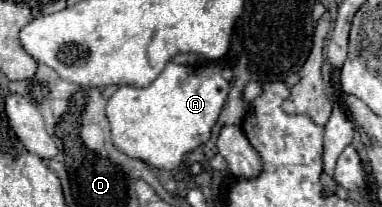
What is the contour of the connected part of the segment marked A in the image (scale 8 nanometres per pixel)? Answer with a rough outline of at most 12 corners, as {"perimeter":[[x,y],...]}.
{"perimeter":[[168,62],[120,86],[116,148],[174,170],[208,142],[230,84],[220,66]]}

